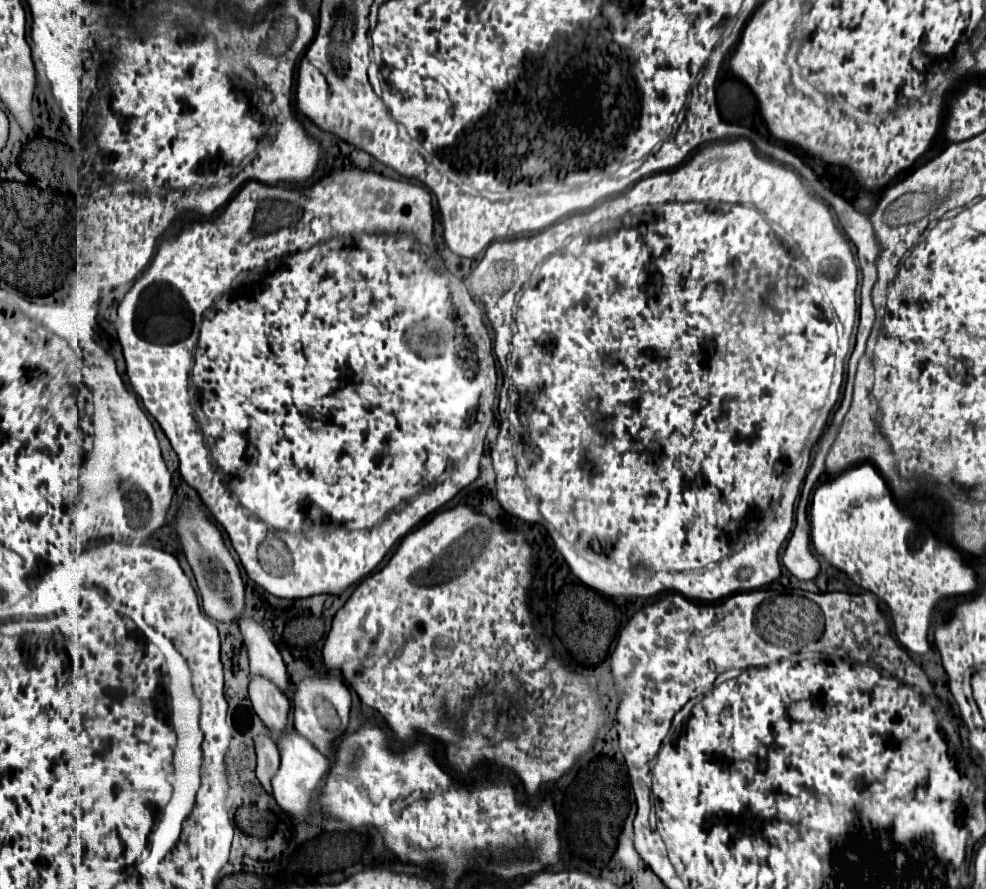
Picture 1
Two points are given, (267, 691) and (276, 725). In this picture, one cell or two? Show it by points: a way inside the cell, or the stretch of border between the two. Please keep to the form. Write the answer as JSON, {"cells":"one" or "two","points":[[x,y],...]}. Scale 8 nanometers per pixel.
{"cells":"one","points":[[267,708]]}

